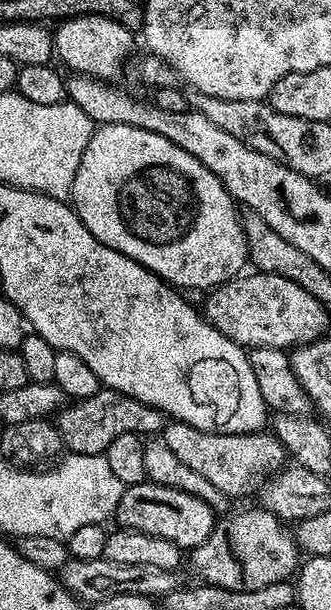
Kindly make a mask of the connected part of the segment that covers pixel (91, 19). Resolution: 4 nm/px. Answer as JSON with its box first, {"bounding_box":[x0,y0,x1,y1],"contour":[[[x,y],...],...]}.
{"bounding_box":[53,16,134,80],"contour":[[[75,16],[64,19],[56,27],[53,48],[56,57],[61,57],[60,65],[66,71],[102,80],[117,80],[133,50],[133,38],[134,31],[119,24],[119,20],[111,20],[107,16]]]}

